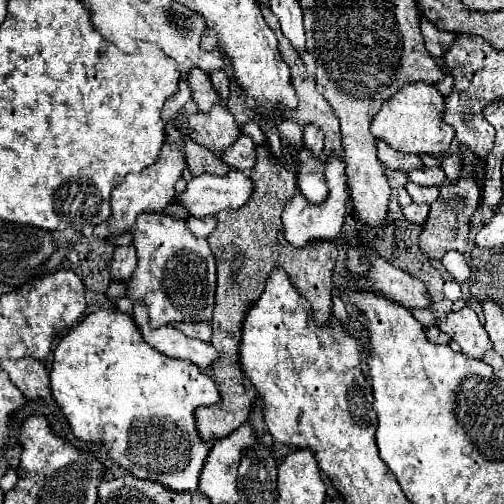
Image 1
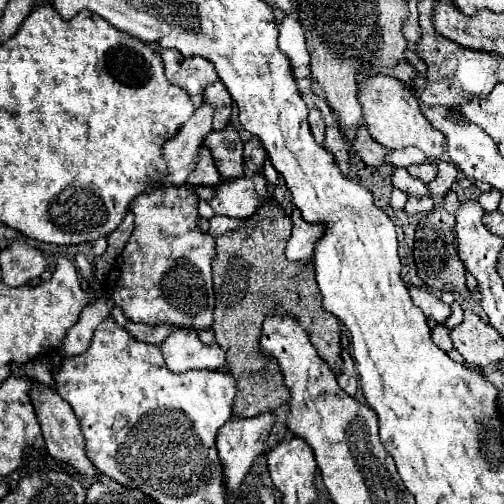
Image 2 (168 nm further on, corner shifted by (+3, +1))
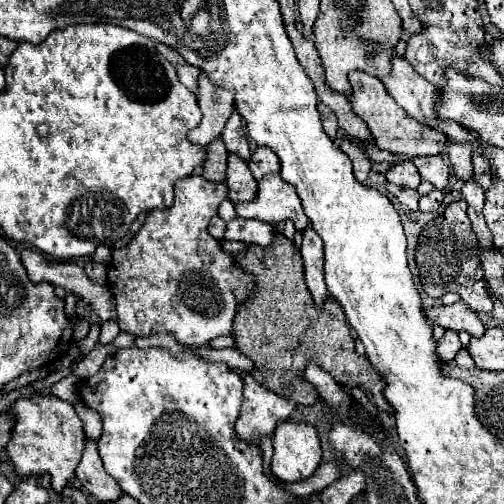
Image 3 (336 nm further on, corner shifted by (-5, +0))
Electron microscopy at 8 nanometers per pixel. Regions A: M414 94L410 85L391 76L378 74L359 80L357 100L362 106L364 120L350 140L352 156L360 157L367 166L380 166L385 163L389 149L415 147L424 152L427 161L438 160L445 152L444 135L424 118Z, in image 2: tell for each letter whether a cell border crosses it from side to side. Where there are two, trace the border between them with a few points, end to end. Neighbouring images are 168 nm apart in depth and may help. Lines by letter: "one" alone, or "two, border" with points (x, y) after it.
A: two, border (364, 122), (369, 135), (388, 149)

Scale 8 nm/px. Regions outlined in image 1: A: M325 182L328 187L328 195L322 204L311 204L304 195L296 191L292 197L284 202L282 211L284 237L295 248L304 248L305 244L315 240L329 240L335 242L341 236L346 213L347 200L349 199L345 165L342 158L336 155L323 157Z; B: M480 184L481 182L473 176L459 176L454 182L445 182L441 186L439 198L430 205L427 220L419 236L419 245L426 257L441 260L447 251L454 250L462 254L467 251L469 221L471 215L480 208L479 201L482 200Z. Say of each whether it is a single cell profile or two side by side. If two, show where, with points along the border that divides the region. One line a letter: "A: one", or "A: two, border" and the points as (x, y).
A: one
B: one

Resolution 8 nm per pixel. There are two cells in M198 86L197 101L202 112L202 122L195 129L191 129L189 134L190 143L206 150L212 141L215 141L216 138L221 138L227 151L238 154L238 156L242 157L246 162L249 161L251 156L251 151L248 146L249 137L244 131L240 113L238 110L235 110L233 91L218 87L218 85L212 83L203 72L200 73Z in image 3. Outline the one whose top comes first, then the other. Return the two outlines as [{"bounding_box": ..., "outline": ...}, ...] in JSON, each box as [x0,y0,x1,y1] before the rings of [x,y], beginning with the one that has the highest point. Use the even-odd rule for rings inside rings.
[{"bounding_box":[189,73,235,150],"outline":[[[205,73],[198,79],[197,101],[202,112],[202,122],[189,134],[190,143],[206,150],[208,145],[221,138],[224,126],[235,110],[233,91],[212,83]]]},{"bounding_box":[221,110,251,162],"outline":[[[234,110],[230,118],[228,118],[226,126],[224,126],[221,140],[224,142],[227,151],[238,154],[247,162],[251,156],[248,138],[244,131],[242,117],[238,110]]]}]

